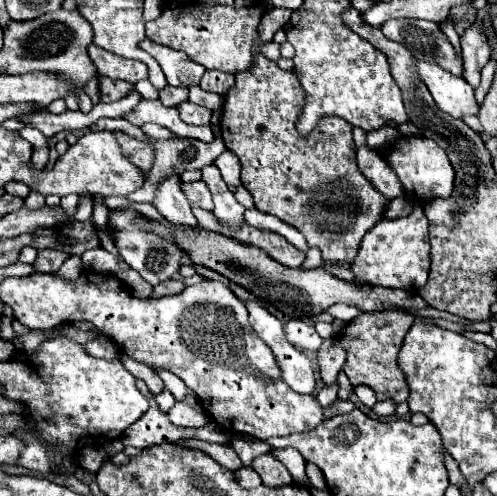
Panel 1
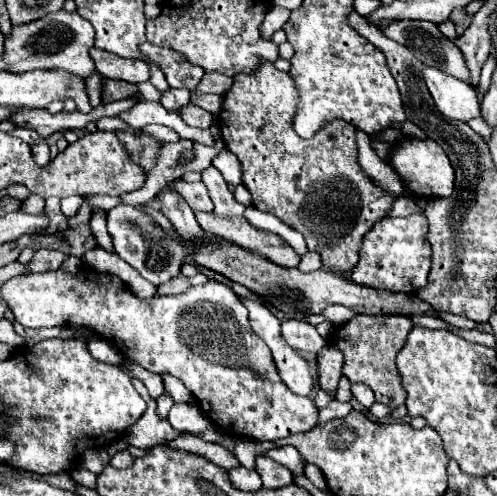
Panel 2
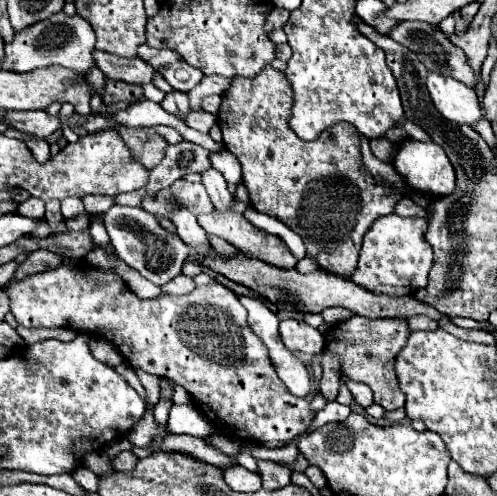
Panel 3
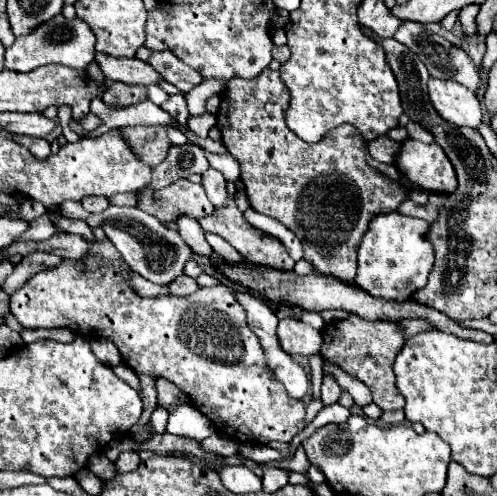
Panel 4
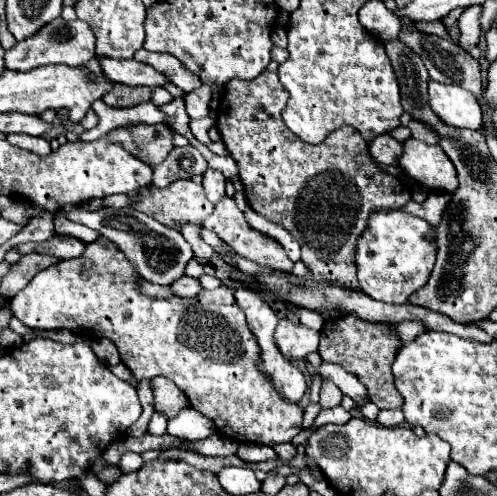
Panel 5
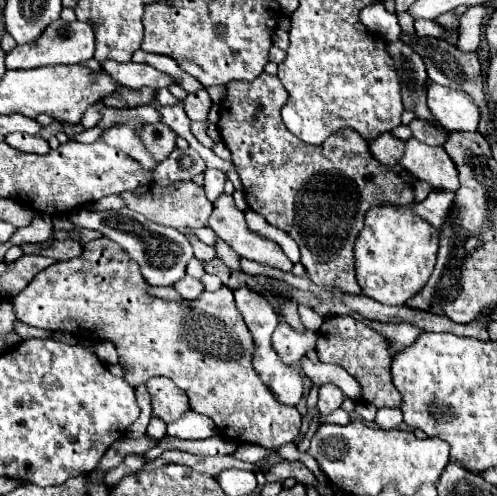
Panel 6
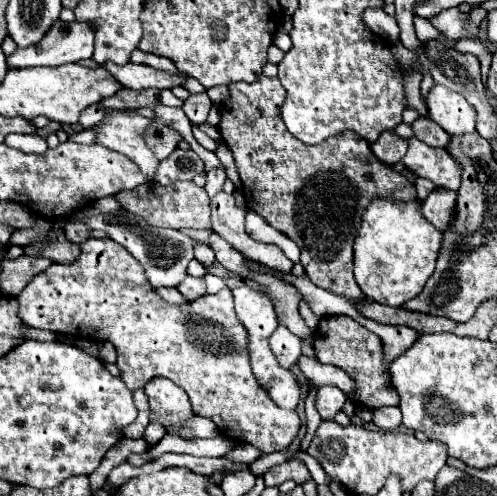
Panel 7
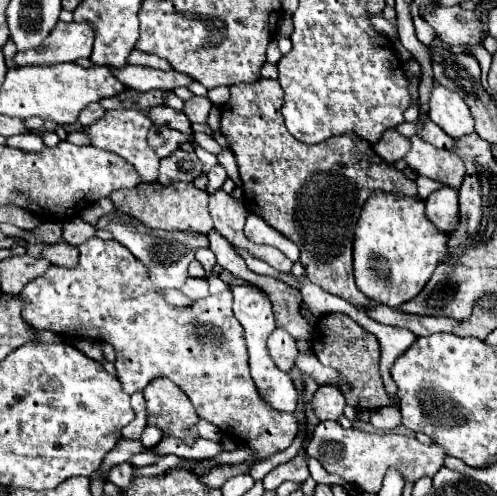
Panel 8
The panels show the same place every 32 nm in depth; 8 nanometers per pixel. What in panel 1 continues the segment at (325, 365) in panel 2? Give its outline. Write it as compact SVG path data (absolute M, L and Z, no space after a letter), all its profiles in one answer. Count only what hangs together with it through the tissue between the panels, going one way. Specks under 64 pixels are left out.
M336 338L324 340L322 348L318 350L318 364L320 364L320 380L324 386L332 386L338 382L338 372L346 362L344 348L336 342Z

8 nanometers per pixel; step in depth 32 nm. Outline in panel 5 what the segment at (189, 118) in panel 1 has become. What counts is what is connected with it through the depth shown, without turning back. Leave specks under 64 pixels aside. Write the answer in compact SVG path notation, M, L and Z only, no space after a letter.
M210 116L206 118L200 118L200 120L192 120L190 122L190 130L192 134L202 142L202 144L210 144L210 138L208 138L208 128L214 124L214 120Z

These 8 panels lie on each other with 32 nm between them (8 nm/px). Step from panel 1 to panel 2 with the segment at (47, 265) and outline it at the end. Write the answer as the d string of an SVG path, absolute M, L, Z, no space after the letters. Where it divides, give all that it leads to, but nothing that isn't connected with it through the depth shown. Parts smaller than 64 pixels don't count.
M36 250L32 260L26 264L26 274L32 272L48 272L48 270L58 270L64 262L64 254L56 250Z

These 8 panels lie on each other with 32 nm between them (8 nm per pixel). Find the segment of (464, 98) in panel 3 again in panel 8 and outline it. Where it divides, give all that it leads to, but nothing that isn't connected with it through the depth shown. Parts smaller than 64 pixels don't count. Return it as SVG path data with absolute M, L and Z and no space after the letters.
M444 86L432 88L430 120L438 124L450 138L468 136L474 132L474 118L468 104L456 92Z

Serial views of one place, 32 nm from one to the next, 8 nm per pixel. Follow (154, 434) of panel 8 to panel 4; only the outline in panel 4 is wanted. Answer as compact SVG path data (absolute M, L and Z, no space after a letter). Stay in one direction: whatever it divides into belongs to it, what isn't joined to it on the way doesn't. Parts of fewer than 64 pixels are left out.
M156 408L154 410L154 414L152 414L152 418L150 418L150 428L152 428L152 432L156 432L156 434L164 434L166 432L166 420L168 420L168 412L162 408Z

